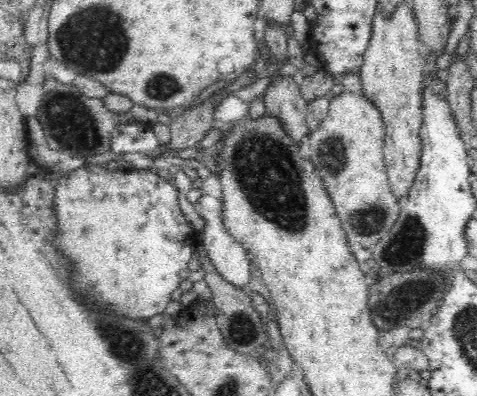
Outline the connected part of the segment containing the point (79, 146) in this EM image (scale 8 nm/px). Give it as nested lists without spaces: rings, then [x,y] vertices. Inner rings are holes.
[[[50,77],[43,82],[43,89],[45,95],[37,118],[52,151],[58,151],[64,157],[86,158],[111,149],[111,132],[124,121],[122,114],[108,110],[103,99],[82,95],[76,86],[65,88]]]

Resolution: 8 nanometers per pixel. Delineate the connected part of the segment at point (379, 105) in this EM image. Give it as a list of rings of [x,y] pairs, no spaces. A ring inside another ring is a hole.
[[[408,2],[400,3],[395,14],[389,18],[382,14],[380,8],[377,10],[360,78],[364,98],[380,111],[384,123],[383,155],[388,182],[392,194],[399,202],[400,198],[408,196],[420,168],[420,82],[421,73],[425,70],[425,57],[419,53],[419,25]]]

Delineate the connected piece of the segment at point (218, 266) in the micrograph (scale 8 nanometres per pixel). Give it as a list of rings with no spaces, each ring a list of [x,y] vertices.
[[[204,193],[203,197],[200,198],[198,204],[195,206],[195,209],[205,221],[201,234],[203,248],[207,250],[208,258],[210,258],[216,274],[238,289],[249,290],[249,282],[251,281],[249,264],[252,261],[246,258],[247,250],[232,238],[231,233],[228,232],[227,225],[224,224],[223,201],[218,197]]]

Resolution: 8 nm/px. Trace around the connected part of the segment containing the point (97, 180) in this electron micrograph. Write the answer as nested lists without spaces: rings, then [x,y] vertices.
[[[86,164],[66,176],[60,178],[58,188],[56,188],[56,198],[54,198],[54,210],[56,210],[56,220],[58,220],[58,238],[56,238],[56,248],[60,252],[60,256],[66,256],[66,260],[72,264],[72,288],[76,290],[76,294],[86,296],[86,300],[90,304],[98,304],[108,308],[114,314],[132,318],[132,320],[150,320],[152,316],[164,314],[166,306],[172,300],[172,292],[176,290],[180,284],[180,280],[188,278],[189,268],[188,262],[196,255],[196,247],[198,246],[198,236],[196,231],[192,229],[191,222],[188,217],[182,213],[178,204],[178,190],[173,181],[162,179],[158,174],[151,170],[150,172],[140,171],[137,169],[107,170],[102,165]]]

